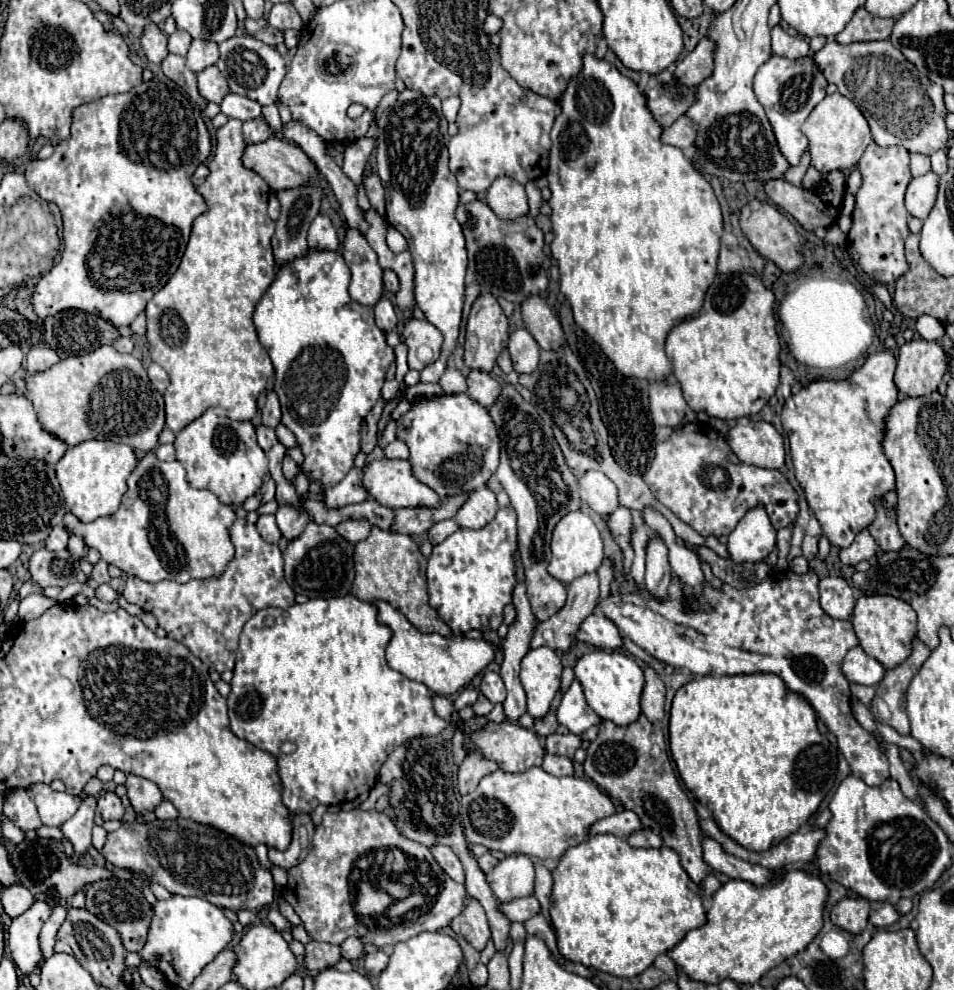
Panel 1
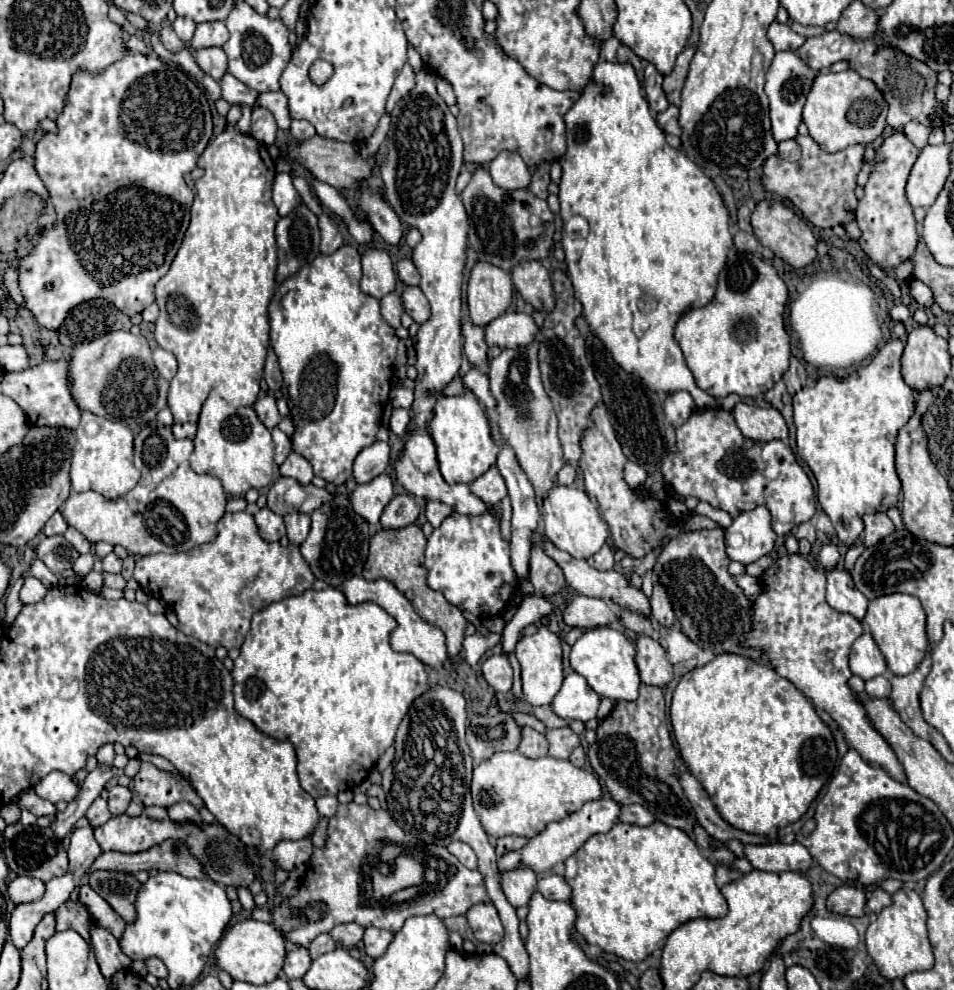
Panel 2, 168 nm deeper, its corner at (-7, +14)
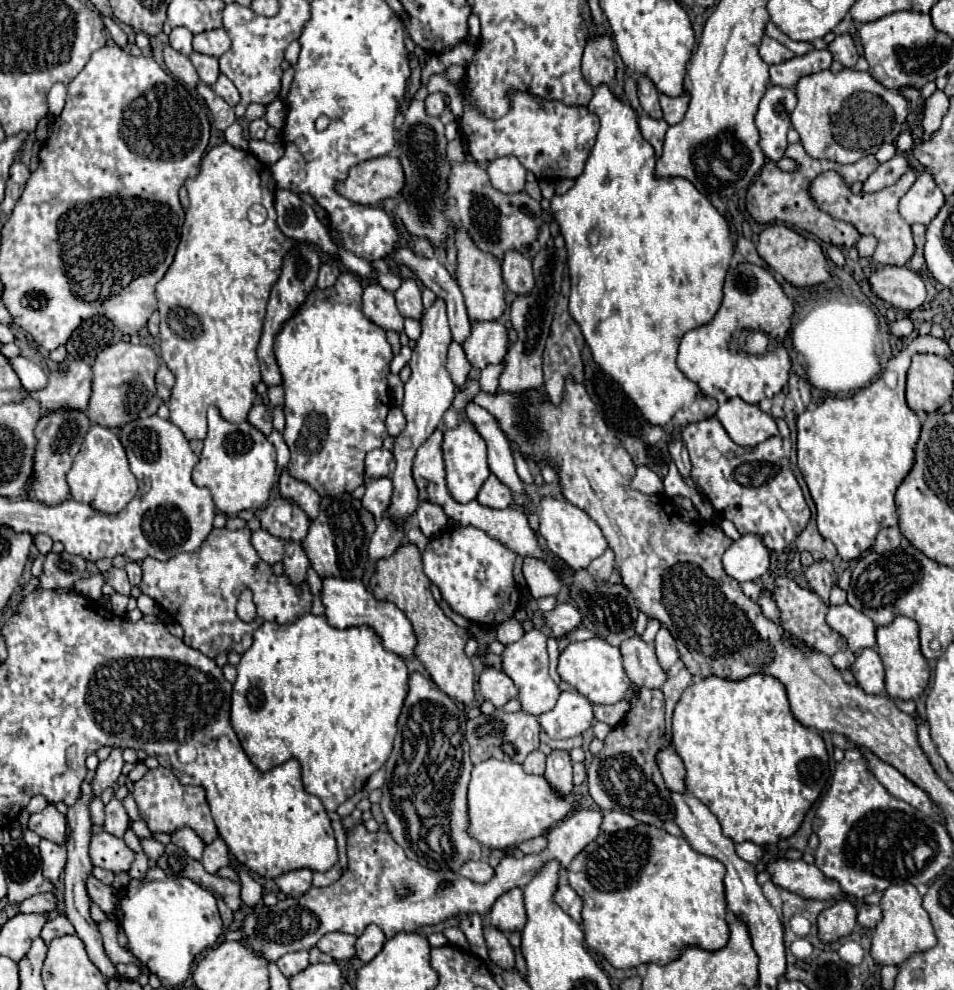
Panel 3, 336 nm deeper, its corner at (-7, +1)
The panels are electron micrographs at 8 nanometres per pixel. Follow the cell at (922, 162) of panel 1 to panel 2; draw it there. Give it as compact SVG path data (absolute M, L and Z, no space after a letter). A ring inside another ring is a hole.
M910 121L908 125L904 125L904 133L906 137L922 151L926 145L928 145L928 135L930 135L930 129L916 123L916 121Z

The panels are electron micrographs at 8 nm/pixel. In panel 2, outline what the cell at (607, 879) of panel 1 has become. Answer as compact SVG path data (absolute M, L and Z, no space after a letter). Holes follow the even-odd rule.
M656 821L650 827L616 823L608 833L592 835L566 861L564 879L572 889L572 907L576 911L576 931L606 953L614 953L626 961L640 963L656 949L662 949L668 935L686 921L698 917L724 917L728 911L726 899L714 881L714 865L704 859L692 841L680 829L666 827Z

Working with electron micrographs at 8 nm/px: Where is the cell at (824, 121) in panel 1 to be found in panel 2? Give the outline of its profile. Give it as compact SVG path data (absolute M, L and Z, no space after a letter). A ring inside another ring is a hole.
M846 69L842 73L830 73L830 71L820 71L804 105L802 119L808 125L810 137L826 151L826 153L836 153L842 151L850 145L868 145L876 137L882 135L886 127L886 113L888 105L880 97L880 91L872 85L872 81L862 79L856 71ZM862 105L868 105L866 115L858 113L858 119L848 119L850 111L862 109Z

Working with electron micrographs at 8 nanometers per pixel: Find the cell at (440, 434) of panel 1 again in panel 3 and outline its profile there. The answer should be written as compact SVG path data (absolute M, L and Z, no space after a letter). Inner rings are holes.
M462 420L458 428L444 432L442 450L444 450L444 462L446 462L446 484L452 498L462 504L476 500L478 490L482 488L484 480L490 474L490 468L486 462L486 444L480 438L480 434L476 434L474 426L468 420Z

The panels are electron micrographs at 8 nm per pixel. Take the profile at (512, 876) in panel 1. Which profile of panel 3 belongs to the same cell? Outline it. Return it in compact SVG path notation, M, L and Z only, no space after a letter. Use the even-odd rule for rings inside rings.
M512 888L510 892L502 894L490 914L488 914L490 926L498 928L500 932L520 932L526 922L524 914L524 896L520 894L520 888Z

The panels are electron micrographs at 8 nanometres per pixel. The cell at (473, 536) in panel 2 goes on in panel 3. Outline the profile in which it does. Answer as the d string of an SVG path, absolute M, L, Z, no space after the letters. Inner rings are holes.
M474 526L442 532L434 536L422 552L424 572L430 582L440 588L448 606L466 620L480 624L502 624L510 620L520 606L520 592L512 578L514 558L516 552Z

